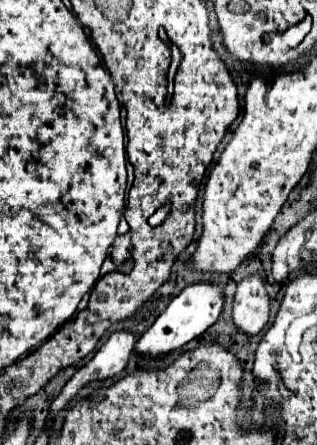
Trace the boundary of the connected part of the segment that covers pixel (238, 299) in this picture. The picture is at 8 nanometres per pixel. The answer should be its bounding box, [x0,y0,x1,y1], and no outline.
[233,274,271,334]

